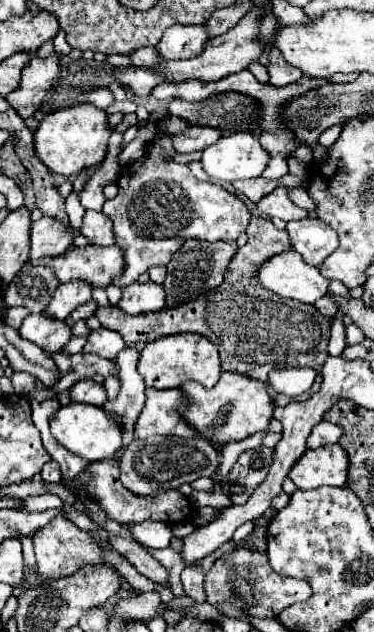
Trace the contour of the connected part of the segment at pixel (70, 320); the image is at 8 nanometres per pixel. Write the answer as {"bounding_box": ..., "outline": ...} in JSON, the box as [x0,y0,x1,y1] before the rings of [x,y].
{"bounding_box":[66,300,96,326],"outline":[[[90,300],[90,302],[86,302],[84,306],[78,306],[78,308],[66,318],[66,324],[68,324],[68,326],[74,326],[78,320],[86,320],[86,318],[90,318],[94,312],[96,312],[96,304]]]}

